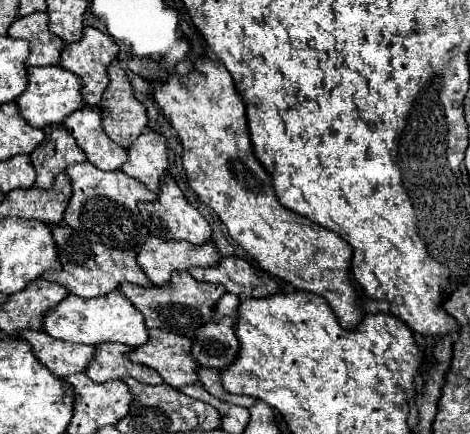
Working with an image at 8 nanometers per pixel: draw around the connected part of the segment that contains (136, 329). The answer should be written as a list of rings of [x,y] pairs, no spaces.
[[[119,290],[109,292],[101,298],[81,298],[81,296],[67,296],[61,300],[55,308],[47,310],[43,316],[43,332],[57,338],[57,340],[69,340],[77,344],[99,344],[99,342],[119,342],[127,346],[141,346],[147,342],[147,328],[143,322],[143,316],[119,294]]]

